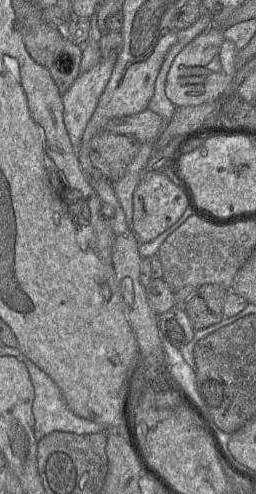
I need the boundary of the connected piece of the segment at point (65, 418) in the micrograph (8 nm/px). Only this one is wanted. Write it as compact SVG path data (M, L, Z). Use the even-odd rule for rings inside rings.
M22 353L20 360L26 365L34 387L32 412L34 437L38 442L54 431L76 434L93 434L109 431L109 428L75 415L67 406L56 383Z

